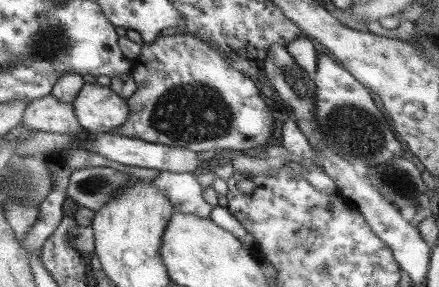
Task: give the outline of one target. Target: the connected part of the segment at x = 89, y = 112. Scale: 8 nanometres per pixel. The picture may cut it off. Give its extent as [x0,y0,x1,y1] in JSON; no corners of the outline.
[71,84,128,136]

